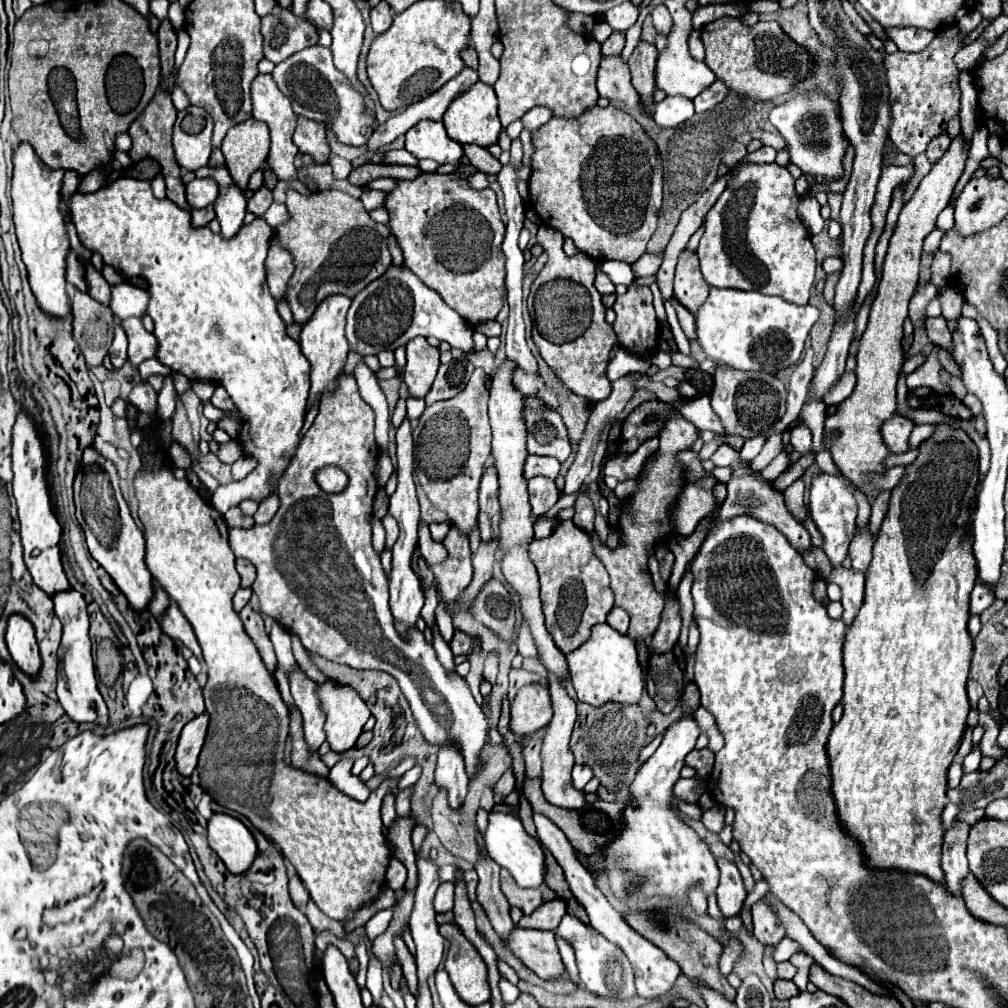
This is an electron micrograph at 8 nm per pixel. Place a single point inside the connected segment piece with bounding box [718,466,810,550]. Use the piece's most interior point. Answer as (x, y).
(747, 496)

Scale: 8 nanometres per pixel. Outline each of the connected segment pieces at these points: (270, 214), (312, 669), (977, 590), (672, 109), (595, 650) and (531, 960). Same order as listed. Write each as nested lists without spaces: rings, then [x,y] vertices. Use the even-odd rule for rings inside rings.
[[[275,203],[263,215],[263,218],[271,227],[276,227],[279,224],[285,223],[289,219],[287,207],[284,203]]]
[[[292,634],[292,648],[294,648],[294,658],[296,658],[296,662],[298,662],[300,670],[302,670],[310,680],[320,682],[320,680],[324,680],[324,678],[326,678],[326,674],[322,674],[322,672],[314,666],[314,662],[306,656],[304,646],[302,646],[302,642],[300,642],[300,638],[298,638],[296,634]]]
[[[974,586],[970,596],[970,614],[978,614],[986,610],[994,602],[994,594],[990,592],[990,586]]]
[[[666,96],[654,106],[654,122],[662,128],[674,128],[694,116],[694,104],[684,96]]]
[[[606,622],[592,626],[588,640],[580,648],[566,654],[566,660],[568,660],[570,680],[576,688],[580,702],[602,706],[604,702],[636,704],[640,700],[640,694],[644,690],[644,674],[638,664],[636,644],[628,640],[628,636],[618,634]]]
[[[514,926],[504,944],[524,966],[528,966],[540,978],[560,978],[566,970],[560,954],[556,952],[556,942],[552,936],[554,932]]]

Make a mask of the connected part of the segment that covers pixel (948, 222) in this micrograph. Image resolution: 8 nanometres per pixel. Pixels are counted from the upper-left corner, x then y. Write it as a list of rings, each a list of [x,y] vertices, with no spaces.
[[[946,206],[940,216],[938,216],[938,228],[942,230],[950,230],[954,224],[954,208],[952,206]]]

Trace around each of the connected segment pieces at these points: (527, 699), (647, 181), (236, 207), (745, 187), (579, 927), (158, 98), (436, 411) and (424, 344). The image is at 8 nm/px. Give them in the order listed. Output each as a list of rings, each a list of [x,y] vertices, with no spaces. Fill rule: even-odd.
[[[546,684],[522,686],[510,708],[510,730],[518,736],[530,736],[552,720],[550,692]]]
[[[612,104],[608,108],[590,108],[586,114],[584,114],[584,120],[556,120],[552,118],[550,122],[546,122],[538,132],[532,134],[532,140],[534,140],[534,146],[536,146],[536,152],[534,152],[534,158],[532,158],[532,176],[530,176],[530,200],[532,200],[532,206],[534,210],[538,212],[538,216],[542,218],[544,224],[548,224],[550,228],[556,228],[560,230],[564,236],[572,238],[576,248],[584,254],[588,254],[590,258],[596,258],[596,260],[620,260],[620,262],[628,262],[632,264],[634,260],[638,260],[644,252],[646,252],[646,244],[652,236],[652,232],[656,230],[656,214],[658,214],[658,208],[662,206],[662,160],[658,156],[658,148],[656,144],[646,136],[646,132],[642,130],[642,126],[626,112],[614,108]]]
[[[204,166],[194,174],[197,178],[212,176],[218,182],[220,194],[216,198],[214,210],[216,210],[216,218],[218,218],[218,222],[222,226],[220,236],[224,240],[230,240],[244,226],[244,214],[246,214],[246,198],[244,198],[244,194],[232,182],[228,168],[208,168],[208,166]]]
[[[740,164],[722,192],[718,202],[706,214],[706,232],[700,240],[700,270],[710,286],[756,290],[760,294],[780,296],[790,304],[808,304],[814,282],[814,246],[810,232],[796,214],[800,196],[794,190],[794,178],[784,168],[774,164]]]
[[[564,914],[556,932],[560,932],[560,936],[564,936],[564,940],[568,940],[568,944],[572,944],[572,948],[576,952],[580,982],[588,992],[608,998],[608,1000],[628,1000],[636,994],[634,970],[632,970],[632,964],[628,962],[628,958],[624,956],[624,952],[620,950],[620,946],[608,942],[604,936],[600,936],[600,932],[596,932],[592,926],[580,922],[572,914]]]
[[[156,92],[154,100],[152,100],[152,102],[148,104],[148,108],[132,122],[132,126],[130,126],[130,130],[128,130],[128,134],[130,134],[130,138],[132,138],[132,148],[128,150],[128,156],[132,158],[132,162],[138,162],[138,160],[142,160],[142,158],[146,158],[146,156],[158,160],[158,164],[162,166],[164,180],[166,180],[166,196],[168,196],[172,202],[176,202],[176,204],[180,204],[182,208],[188,210],[188,206],[186,206],[186,196],[184,196],[186,186],[184,186],[184,182],[182,182],[182,178],[180,178],[180,166],[178,166],[178,162],[176,162],[176,158],[174,158],[174,148],[172,148],[172,126],[174,126],[174,122],[176,122],[176,108],[174,108],[170,96],[168,96],[166,92]]]
[[[476,368],[466,388],[442,402],[426,406],[414,428],[416,436],[416,476],[428,500],[448,514],[452,526],[462,534],[478,528],[478,486],[484,472],[486,458],[490,456],[490,424],[488,424],[488,396],[490,376]]]
[[[416,336],[406,344],[406,366],[402,380],[408,386],[412,398],[424,398],[432,388],[434,376],[440,366],[440,350],[430,346],[424,336]]]

